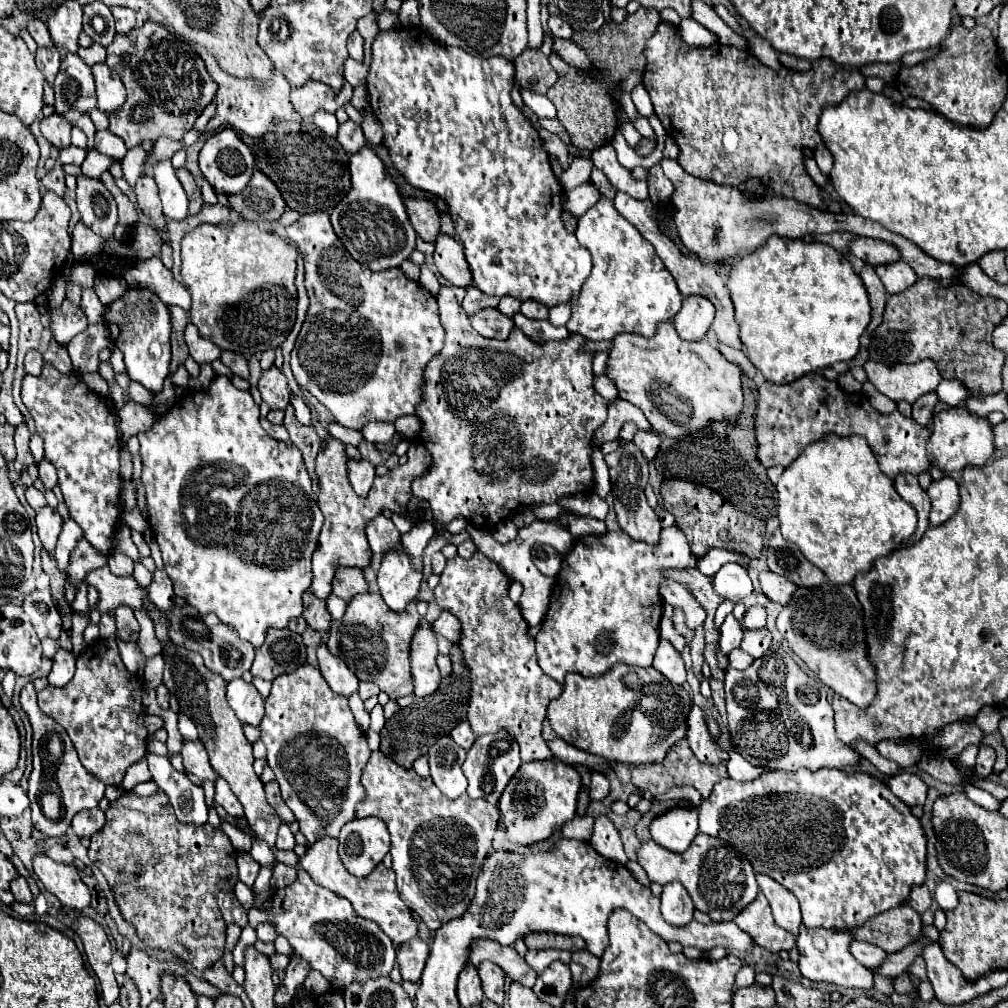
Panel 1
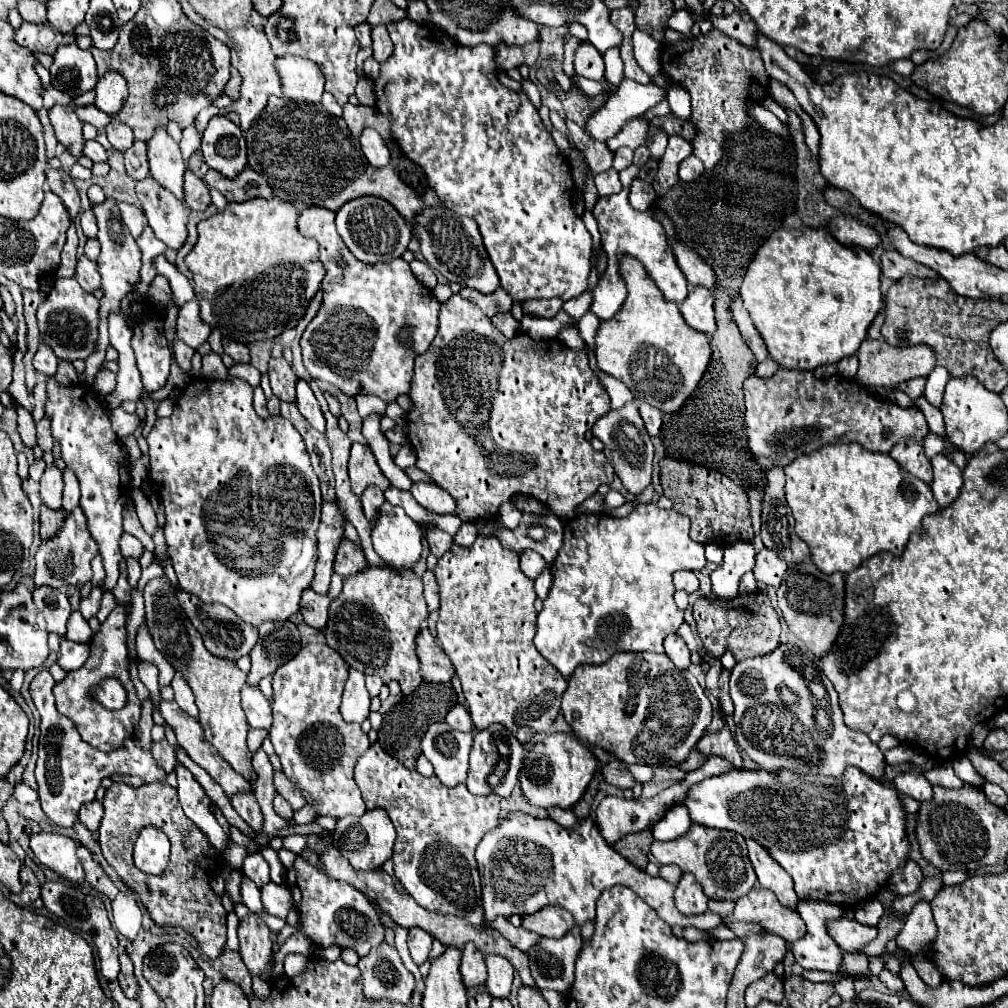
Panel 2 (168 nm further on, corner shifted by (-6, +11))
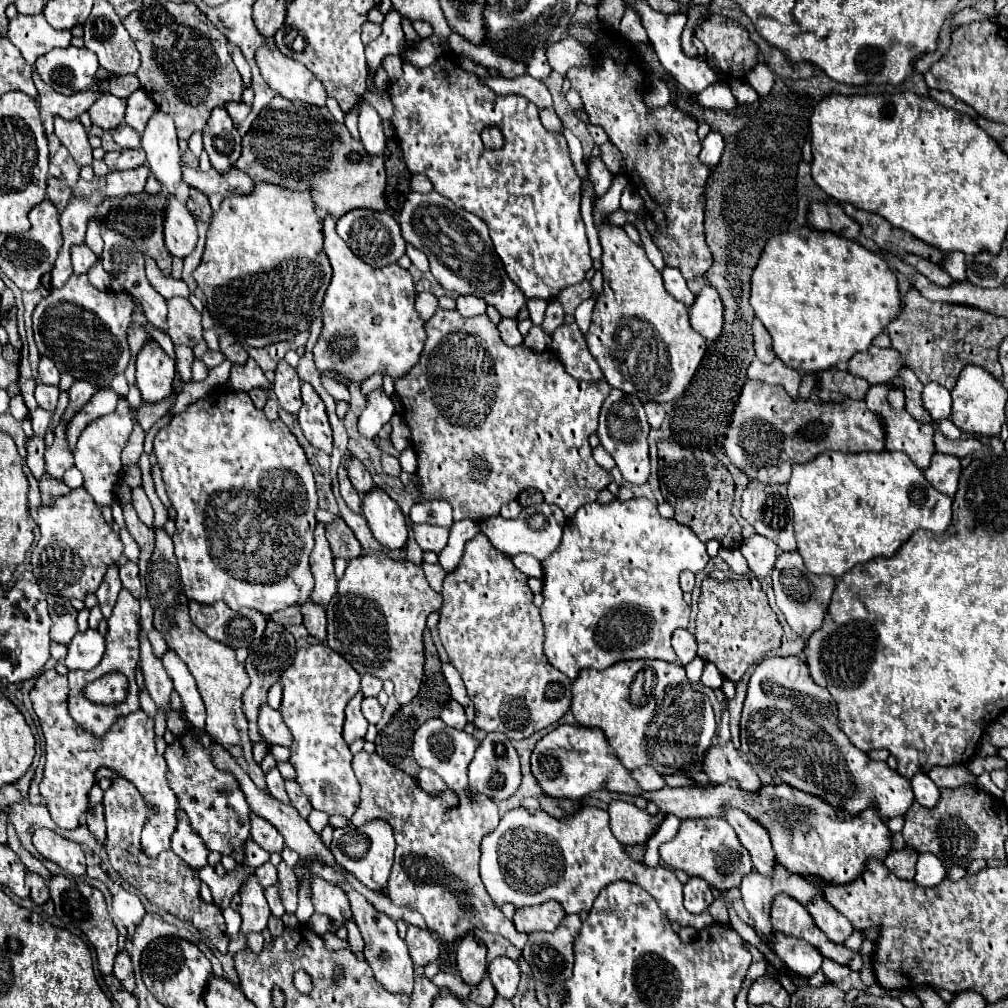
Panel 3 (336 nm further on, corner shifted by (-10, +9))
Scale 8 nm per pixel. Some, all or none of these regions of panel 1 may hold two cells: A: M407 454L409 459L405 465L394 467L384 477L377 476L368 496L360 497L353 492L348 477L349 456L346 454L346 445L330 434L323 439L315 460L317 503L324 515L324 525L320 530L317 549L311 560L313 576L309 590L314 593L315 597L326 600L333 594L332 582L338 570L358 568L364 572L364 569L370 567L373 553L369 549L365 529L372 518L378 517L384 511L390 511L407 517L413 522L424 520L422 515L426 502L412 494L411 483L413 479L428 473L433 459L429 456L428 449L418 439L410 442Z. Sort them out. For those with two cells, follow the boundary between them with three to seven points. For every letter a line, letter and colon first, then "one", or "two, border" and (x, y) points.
A: one

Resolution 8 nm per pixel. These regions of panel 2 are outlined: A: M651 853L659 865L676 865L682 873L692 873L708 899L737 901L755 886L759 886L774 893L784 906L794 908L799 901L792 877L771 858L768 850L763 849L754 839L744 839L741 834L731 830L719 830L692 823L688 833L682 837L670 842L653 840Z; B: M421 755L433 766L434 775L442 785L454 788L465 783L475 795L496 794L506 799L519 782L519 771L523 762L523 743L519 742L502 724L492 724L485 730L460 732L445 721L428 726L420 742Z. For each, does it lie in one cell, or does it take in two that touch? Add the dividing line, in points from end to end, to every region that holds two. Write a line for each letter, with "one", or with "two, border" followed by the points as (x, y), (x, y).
A: two, border (745, 839), (744, 843), (748, 859), (753, 868), (757, 885)
B: two, border (474, 732), (469, 751), (465, 782)

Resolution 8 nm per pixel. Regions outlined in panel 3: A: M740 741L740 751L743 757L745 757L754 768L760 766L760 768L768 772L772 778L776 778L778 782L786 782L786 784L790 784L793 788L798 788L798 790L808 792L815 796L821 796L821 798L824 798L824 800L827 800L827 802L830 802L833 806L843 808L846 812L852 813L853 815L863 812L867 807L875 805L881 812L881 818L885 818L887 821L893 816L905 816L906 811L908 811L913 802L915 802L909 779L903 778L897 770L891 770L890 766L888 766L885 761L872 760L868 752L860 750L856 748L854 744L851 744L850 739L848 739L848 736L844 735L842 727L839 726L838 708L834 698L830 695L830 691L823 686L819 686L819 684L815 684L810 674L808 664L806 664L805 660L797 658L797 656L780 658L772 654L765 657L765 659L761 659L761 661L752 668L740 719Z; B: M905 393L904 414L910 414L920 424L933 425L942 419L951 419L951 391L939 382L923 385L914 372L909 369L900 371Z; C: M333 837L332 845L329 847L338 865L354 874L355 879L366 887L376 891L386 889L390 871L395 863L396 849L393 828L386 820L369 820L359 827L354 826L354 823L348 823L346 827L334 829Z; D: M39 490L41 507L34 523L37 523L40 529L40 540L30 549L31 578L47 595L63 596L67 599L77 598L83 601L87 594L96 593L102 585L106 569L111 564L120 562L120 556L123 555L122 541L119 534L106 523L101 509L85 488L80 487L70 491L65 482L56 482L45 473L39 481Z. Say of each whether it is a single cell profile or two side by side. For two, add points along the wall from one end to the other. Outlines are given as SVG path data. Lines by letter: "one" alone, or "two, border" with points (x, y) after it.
A: one
B: two, border (923, 385), (921, 392), (922, 403), (934, 423)
C: one
D: two, border (70, 492), (61, 495), (51, 505), (41, 507)

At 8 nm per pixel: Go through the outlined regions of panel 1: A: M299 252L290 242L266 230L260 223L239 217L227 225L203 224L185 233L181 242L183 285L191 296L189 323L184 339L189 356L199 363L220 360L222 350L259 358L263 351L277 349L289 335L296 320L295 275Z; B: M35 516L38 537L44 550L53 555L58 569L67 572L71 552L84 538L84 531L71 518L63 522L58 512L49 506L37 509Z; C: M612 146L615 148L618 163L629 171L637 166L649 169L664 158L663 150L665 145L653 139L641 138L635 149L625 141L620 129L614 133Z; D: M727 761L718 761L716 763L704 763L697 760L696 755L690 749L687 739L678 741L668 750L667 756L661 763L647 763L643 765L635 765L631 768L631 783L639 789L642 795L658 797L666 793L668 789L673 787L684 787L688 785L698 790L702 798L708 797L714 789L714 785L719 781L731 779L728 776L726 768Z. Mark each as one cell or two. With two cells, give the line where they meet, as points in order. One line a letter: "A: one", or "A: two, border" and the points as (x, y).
A: two, border (189, 322), (195, 326), (202, 336), (211, 340), (221, 350)
B: two, border (63, 522), (58, 538), (53, 554)
C: two, border (658, 143), (645, 156), (639, 155), (635, 149)
D: one

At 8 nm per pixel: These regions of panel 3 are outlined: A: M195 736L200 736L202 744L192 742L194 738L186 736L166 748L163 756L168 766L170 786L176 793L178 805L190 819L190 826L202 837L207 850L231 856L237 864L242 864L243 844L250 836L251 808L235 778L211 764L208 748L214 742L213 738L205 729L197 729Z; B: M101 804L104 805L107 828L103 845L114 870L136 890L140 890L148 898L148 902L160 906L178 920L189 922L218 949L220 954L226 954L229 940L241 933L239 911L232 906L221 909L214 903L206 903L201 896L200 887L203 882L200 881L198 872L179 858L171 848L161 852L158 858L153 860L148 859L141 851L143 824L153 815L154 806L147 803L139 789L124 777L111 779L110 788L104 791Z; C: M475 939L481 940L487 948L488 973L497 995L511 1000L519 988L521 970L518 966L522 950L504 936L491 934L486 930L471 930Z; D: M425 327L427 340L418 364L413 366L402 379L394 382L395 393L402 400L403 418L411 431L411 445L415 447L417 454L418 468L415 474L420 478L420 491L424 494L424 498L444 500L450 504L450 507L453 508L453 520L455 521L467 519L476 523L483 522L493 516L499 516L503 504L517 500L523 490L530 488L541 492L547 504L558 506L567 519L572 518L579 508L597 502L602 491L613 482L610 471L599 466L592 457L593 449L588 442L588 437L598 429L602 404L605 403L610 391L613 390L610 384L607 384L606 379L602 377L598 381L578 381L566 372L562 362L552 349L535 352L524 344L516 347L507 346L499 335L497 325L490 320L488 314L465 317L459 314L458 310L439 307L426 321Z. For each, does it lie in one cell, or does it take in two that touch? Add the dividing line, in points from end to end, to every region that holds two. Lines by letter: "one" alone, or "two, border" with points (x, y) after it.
A: one
B: two, border (223, 909), (222, 915), (226, 933), (231, 938)
C: two, border (489, 961), (494, 957), (506, 956), (517, 963)
D: one

